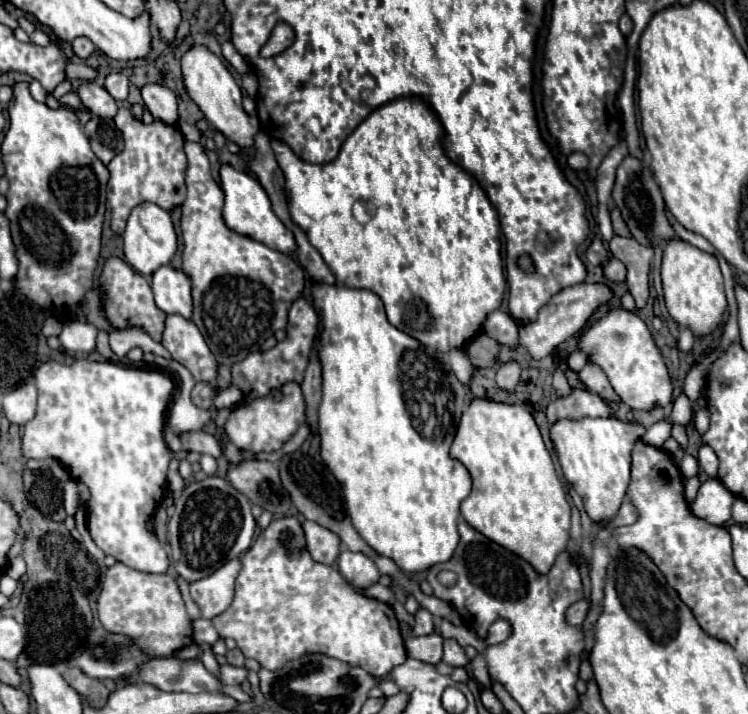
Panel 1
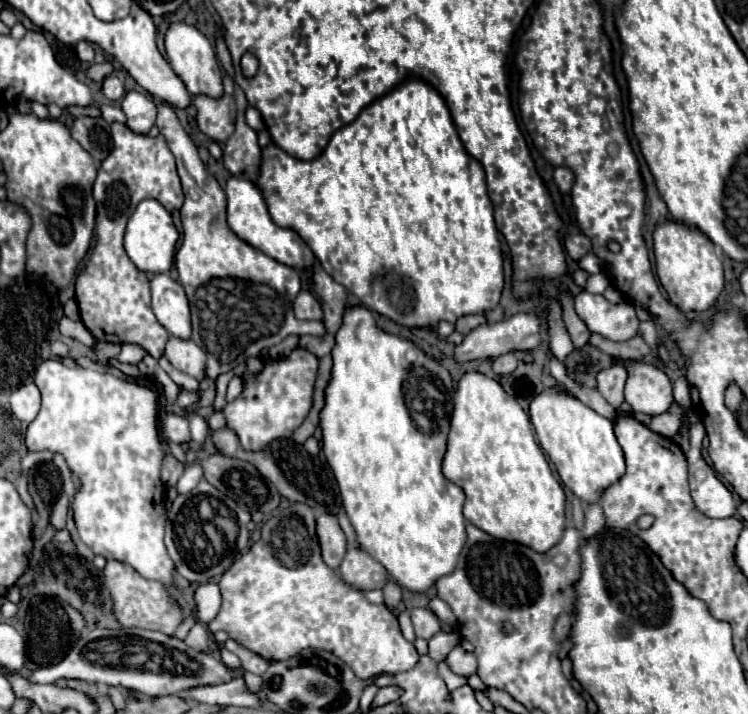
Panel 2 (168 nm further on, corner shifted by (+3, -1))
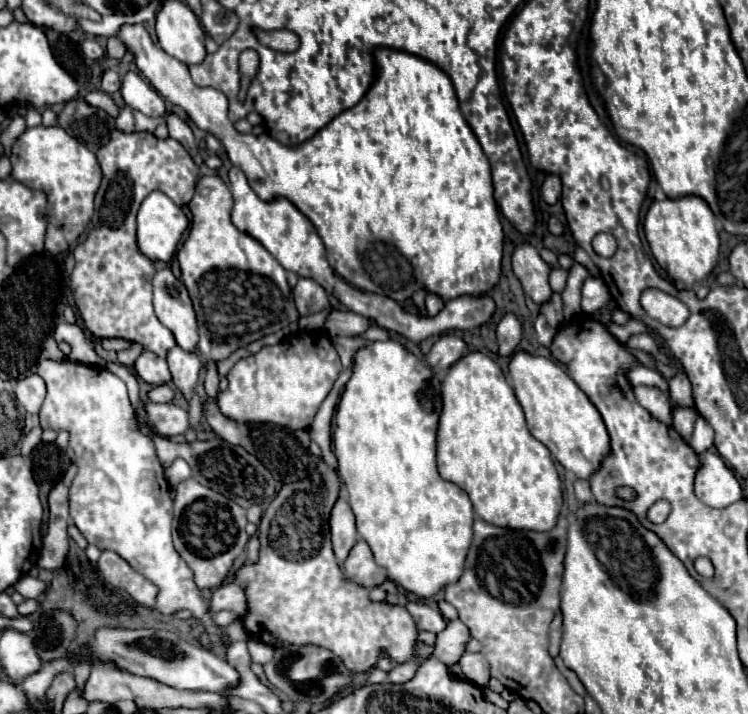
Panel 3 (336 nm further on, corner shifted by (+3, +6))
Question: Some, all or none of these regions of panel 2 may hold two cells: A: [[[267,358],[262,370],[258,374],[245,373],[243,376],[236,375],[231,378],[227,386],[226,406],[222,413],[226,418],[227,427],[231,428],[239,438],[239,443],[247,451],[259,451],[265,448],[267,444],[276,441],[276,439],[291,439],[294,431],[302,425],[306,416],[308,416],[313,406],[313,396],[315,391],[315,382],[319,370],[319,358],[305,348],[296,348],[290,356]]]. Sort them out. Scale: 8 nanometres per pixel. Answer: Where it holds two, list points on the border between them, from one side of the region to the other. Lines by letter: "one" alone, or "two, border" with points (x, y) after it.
A: two, border (242, 376), (243, 387), (241, 391), (227, 403)

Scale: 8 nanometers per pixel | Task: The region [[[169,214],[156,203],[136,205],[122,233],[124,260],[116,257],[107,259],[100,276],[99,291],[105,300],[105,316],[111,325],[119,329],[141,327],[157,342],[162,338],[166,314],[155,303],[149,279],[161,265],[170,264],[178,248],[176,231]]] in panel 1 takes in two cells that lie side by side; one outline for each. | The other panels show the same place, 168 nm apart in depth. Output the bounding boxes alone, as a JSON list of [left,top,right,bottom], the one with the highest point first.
[[122,203,178,279],[99,257,166,342]]

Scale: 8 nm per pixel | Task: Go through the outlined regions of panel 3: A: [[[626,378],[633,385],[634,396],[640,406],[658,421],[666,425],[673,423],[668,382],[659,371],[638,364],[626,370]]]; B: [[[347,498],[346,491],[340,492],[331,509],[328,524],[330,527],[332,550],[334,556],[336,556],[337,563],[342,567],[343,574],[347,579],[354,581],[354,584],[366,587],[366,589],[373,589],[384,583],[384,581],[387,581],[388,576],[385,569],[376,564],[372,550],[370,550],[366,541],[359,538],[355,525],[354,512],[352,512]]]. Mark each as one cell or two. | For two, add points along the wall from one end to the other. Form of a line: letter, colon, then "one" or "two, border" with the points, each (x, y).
A: two, border (633, 386), (639, 384), (657, 386), (667, 395)
B: two, border (359, 538), (349, 550), (342, 566)

